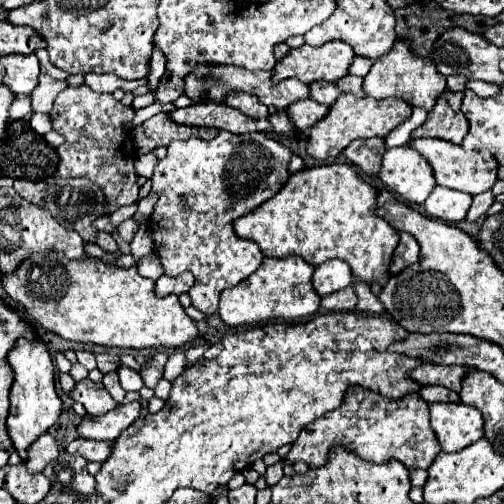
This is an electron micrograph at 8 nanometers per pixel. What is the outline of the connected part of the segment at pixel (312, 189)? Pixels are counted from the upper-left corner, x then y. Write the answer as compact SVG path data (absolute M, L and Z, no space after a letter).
M340 162L324 164L290 174L290 178L276 196L262 202L256 210L248 212L246 216L236 218L232 226L240 238L254 240L262 248L264 256L274 256L274 258L302 256L312 266L320 266L330 258L340 258L350 264L352 274L358 280L366 284L382 282L388 276L388 260L398 244L398 232L376 216L376 196L378 196L376 190L370 184L366 184L352 166Z

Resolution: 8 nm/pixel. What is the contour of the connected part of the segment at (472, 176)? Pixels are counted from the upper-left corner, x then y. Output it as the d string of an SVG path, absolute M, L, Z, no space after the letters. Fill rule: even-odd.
M436 138L412 140L410 146L420 150L420 154L424 154L428 158L440 186L446 186L446 188L452 188L452 190L458 190L458 192L480 194L480 192L492 190L492 186L496 184L498 162L488 150L484 150L484 154L482 152L466 152L462 146L456 146L456 144L444 142L444 140L436 140Z

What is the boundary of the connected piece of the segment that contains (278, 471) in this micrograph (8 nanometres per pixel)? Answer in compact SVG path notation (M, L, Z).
M278 462L278 464L274 464L274 466L268 466L268 470L266 470L266 474L264 474L268 486L274 486L282 476L284 476L284 472L282 472L282 462Z

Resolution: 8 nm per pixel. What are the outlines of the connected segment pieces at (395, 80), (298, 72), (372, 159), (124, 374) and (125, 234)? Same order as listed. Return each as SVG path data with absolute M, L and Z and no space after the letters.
M396 40L392 50L388 54L380 56L374 62L372 70L364 76L364 92L366 92L366 96L372 96L376 100L396 96L396 98L406 100L414 108L418 106L418 108L424 108L424 110L434 108L438 96L444 90L446 90L446 76L442 76L438 72L436 64L430 58L426 58L426 56L422 58L422 56L412 54L410 44L404 44L404 40Z
M328 42L320 48L306 44L290 50L290 54L278 62L272 80L298 78L304 84L312 84L316 80L336 82L348 74L354 56L354 50L344 42Z
M376 138L376 140L356 140L356 144L350 144L342 154L344 158L358 166L366 174L378 174L382 166L382 156L386 152L386 142Z
M120 366L120 368L118 368L118 376L120 376L120 384L122 384L122 388L124 388L126 392L130 392L130 390L140 390L140 388L144 386L140 374L138 374L136 370L132 370L132 368Z
M128 218L124 220L120 226L118 226L118 234L126 240L126 242L132 242L134 240L134 234L138 230L138 222L134 218Z

